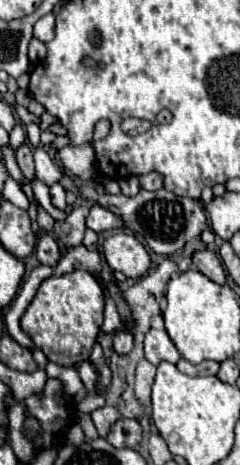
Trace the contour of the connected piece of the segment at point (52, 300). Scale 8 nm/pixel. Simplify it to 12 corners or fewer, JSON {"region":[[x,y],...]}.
{"region":[[86,270],[46,278],[20,324],[50,362],[86,360],[104,292]]}

